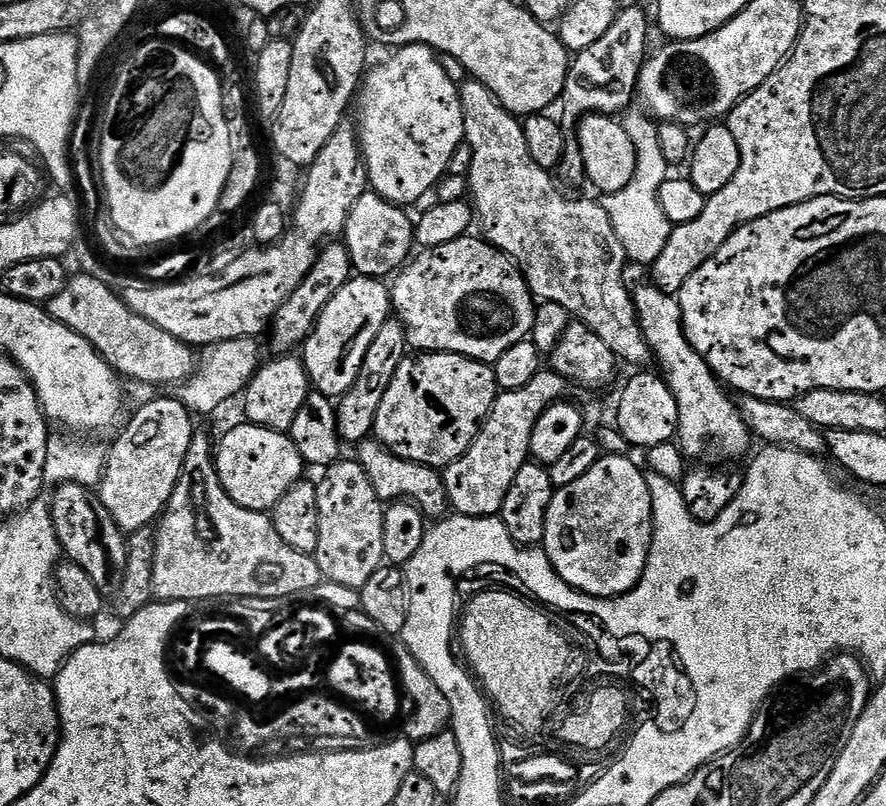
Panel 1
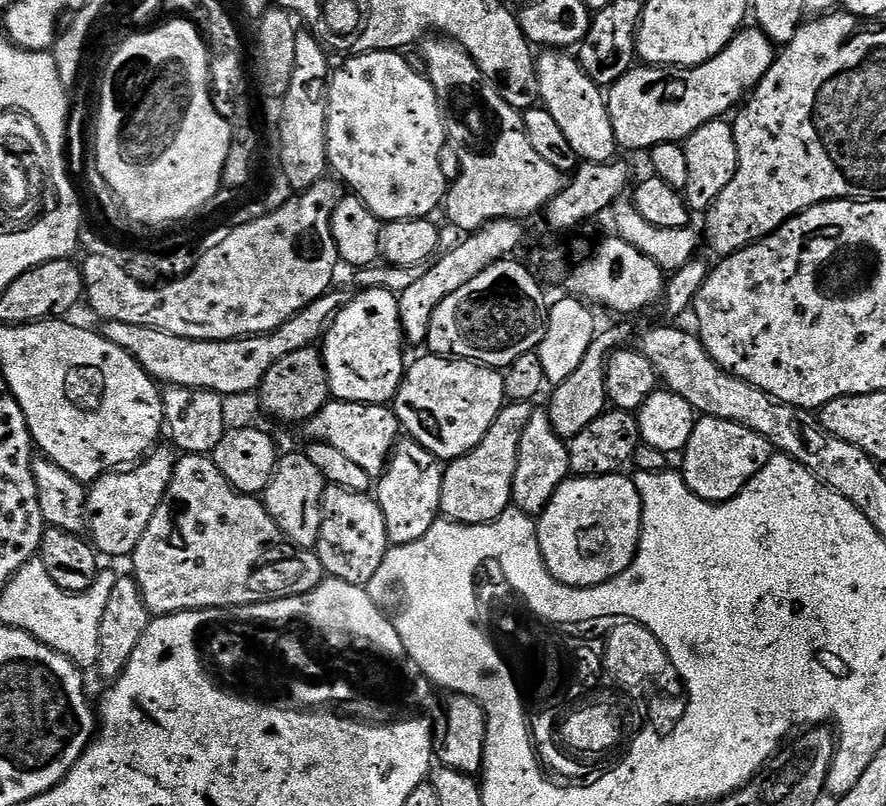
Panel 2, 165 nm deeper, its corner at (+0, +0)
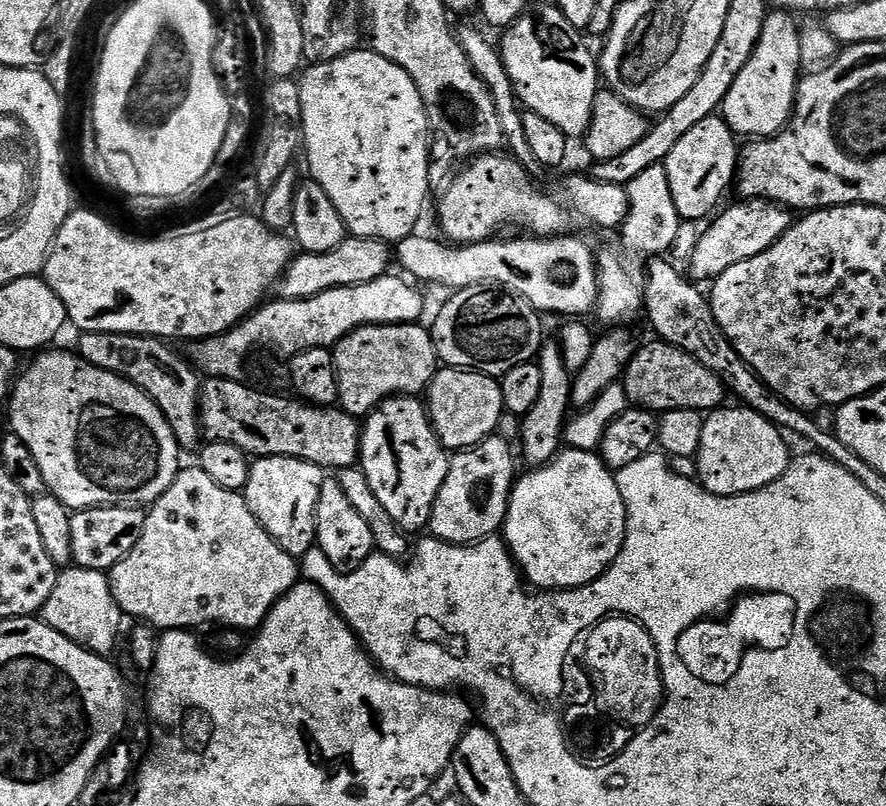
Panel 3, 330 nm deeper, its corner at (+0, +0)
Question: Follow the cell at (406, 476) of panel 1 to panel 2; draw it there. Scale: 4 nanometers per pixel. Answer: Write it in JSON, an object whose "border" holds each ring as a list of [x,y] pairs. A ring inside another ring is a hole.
{"border":[[[329,399],[322,410],[314,418],[310,418],[303,425],[302,431],[309,437],[309,441],[317,444],[329,444],[334,446],[334,450],[339,450],[341,454],[346,454],[346,458],[352,459],[361,470],[366,470],[374,478],[383,476],[388,468],[388,461],[392,458],[392,452],[402,439],[402,429],[400,420],[395,411],[388,404],[363,404],[362,402],[346,402],[345,400]]]}

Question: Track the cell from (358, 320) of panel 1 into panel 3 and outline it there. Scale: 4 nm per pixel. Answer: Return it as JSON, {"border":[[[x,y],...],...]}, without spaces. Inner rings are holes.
{"border":[[[423,323],[415,324],[371,324],[365,328],[346,334],[336,343],[336,377],[338,378],[339,407],[357,418],[367,417],[383,400],[401,394],[420,394],[432,383],[438,371],[436,347],[432,341],[431,331],[423,328]]]}

